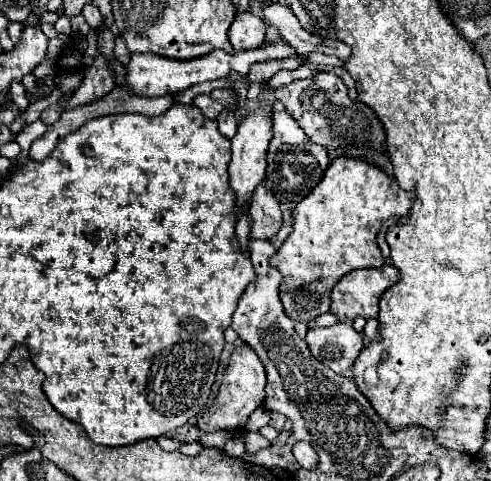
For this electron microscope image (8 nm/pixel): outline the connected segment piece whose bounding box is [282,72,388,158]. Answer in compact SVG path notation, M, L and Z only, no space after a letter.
M320 72L308 80L294 80L282 88L282 94L284 110L288 110L296 118L296 122L312 142L324 146L332 156L342 156L342 152L348 148L366 148L378 150L388 158L386 132L380 118L372 114L372 110L364 102L350 100L342 78L338 78L336 74Z

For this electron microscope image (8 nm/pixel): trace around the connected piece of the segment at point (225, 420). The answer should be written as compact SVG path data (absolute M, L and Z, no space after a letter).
M240 344L228 362L228 368L224 372L224 380L218 388L218 396L214 400L214 404L210 406L208 412L202 414L202 418L198 418L196 426L202 432L216 432L216 430L230 430L232 434L244 430L246 420L250 418L250 414L264 404L264 386L266 386L266 370L264 364L260 362L260 358L256 356L256 352L252 348L248 348L246 344Z

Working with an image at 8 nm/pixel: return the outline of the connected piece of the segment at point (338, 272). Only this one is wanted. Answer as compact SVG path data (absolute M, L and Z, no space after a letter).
M354 158L332 160L320 184L294 208L294 230L278 254L272 256L272 266L276 266L276 270L280 270L284 276L280 284L280 300L284 304L286 316L294 322L310 322L316 316L326 314L330 310L330 292L344 274L356 268L380 268L382 254L376 244L376 234L388 218L404 216L410 210L412 200L412 192L404 192L396 180L388 178L376 166Z

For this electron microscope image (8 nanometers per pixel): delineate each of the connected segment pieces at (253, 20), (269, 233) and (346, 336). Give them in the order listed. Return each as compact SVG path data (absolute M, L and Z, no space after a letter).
M252 12L236 14L230 26L230 44L234 46L234 50L258 48L264 44L264 38L266 38L264 32L266 32L264 22Z
M256 186L256 194L252 194L252 206L250 206L250 218L252 218L252 238L272 238L280 226L282 226L282 210L280 202L274 198L272 190L264 186Z
M338 322L328 328L312 328L306 334L306 342L312 354L316 354L316 358L330 366L336 374L352 368L364 348L362 334L348 322Z

